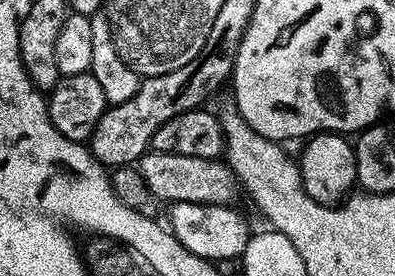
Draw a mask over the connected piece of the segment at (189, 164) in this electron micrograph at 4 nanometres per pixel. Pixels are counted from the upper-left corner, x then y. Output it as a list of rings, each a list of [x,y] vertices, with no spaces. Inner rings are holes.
[[[149,151],[138,162],[140,174],[162,203],[189,201],[203,205],[232,205],[238,182],[234,171],[220,159],[198,159],[194,155],[170,155]]]

